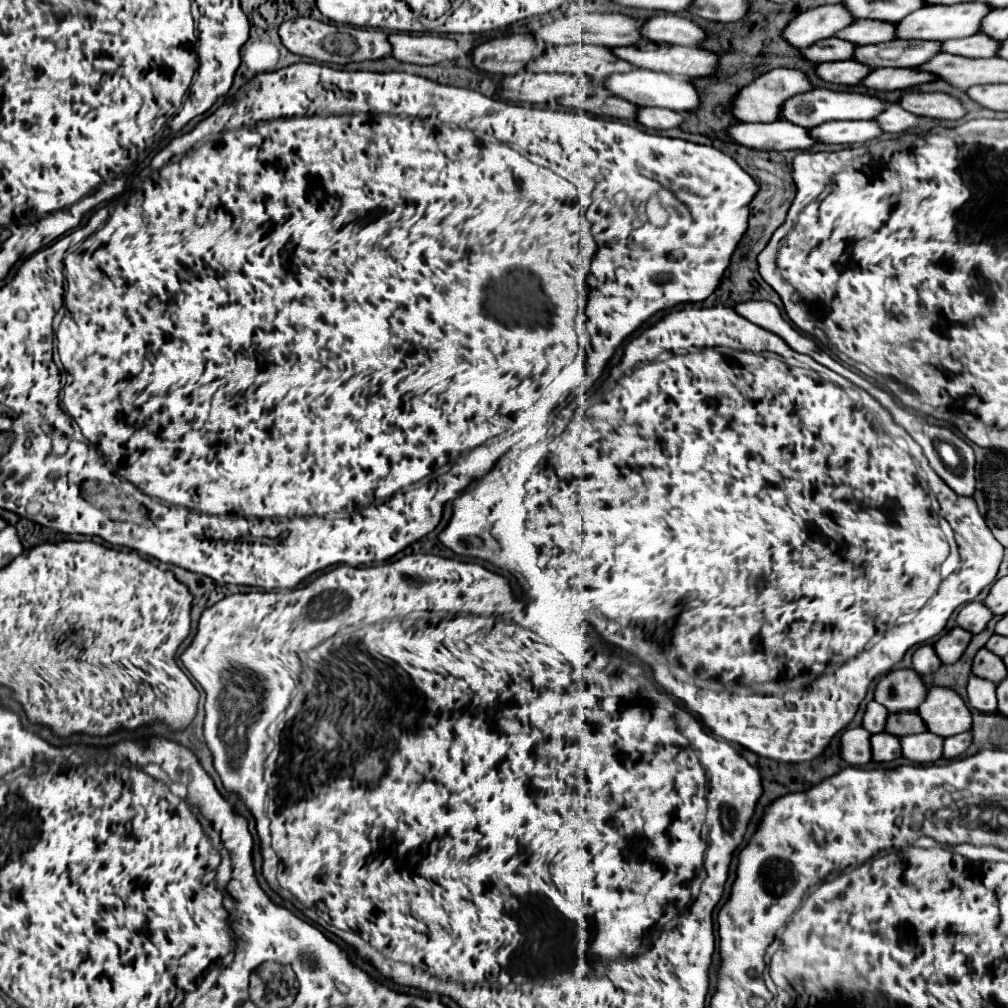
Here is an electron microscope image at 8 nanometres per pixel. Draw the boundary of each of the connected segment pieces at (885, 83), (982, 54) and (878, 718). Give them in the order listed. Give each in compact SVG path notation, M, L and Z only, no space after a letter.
M876 68L860 84L866 86L868 90L892 92L892 90L906 90L910 86L918 86L932 80L936 80L936 76L928 72L918 72L914 68Z
M978 32L978 34L972 34L968 38L942 42L940 52L964 56L964 58L990 58L990 56L996 56L998 48L1000 48L1000 42L996 42L996 40L988 38L986 34Z
M870 702L868 708L866 708L866 714L864 714L864 720L862 720L862 726L870 732L870 734L878 734L884 730L884 724L886 724L886 718L888 718L888 710L884 706L880 706L878 702Z

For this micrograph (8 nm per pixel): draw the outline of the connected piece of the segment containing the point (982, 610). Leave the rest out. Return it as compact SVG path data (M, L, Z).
M970 602L962 606L962 610L958 612L956 626L968 630L970 634L978 634L986 628L990 618L992 618L992 612L982 602Z

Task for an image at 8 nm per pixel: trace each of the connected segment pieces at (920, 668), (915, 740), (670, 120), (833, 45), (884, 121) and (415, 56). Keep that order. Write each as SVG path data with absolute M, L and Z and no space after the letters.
M922 644L912 656L912 668L922 676L936 672L940 666L942 666L942 662L938 660L938 656L930 644Z
M920 732L912 736L900 738L902 746L902 756L908 758L910 762L918 764L932 764L942 758L942 738L932 734L932 732Z
M636 108L636 122L646 128L664 130L680 126L684 122L684 114L666 108Z
M828 38L812 44L810 48L800 50L804 58L812 64L822 64L822 62L838 62L838 60L850 60L854 54L854 44L838 38Z
M888 104L888 108L880 112L880 116L876 116L876 124L880 124L882 132L890 132L890 134L900 134L912 128L918 120L920 120L918 116L912 116L910 112L900 108L900 104Z
M396 32L388 36L388 42L392 44L392 56L400 62L440 64L464 56L454 40L434 34Z

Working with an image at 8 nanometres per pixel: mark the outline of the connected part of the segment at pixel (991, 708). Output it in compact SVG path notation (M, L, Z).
M970 676L966 692L970 708L978 712L996 712L996 684Z

